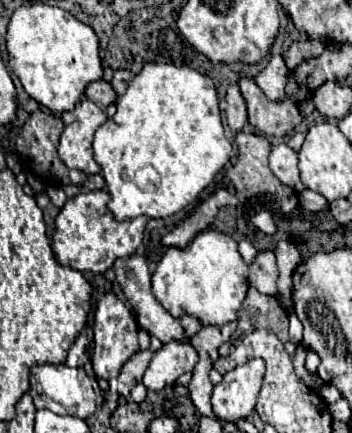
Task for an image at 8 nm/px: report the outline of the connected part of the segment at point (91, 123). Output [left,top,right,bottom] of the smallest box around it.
[57,97,107,175]

